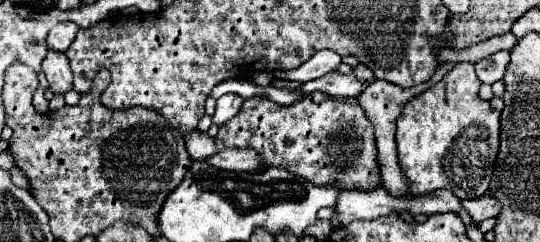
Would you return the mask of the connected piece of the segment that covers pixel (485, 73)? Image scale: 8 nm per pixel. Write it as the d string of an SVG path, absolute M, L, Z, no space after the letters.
M498 51L494 55L490 55L488 59L482 59L476 63L476 73L478 73L478 79L482 83L496 83L504 77L504 71L506 71L506 65L510 61L510 53L508 51Z

